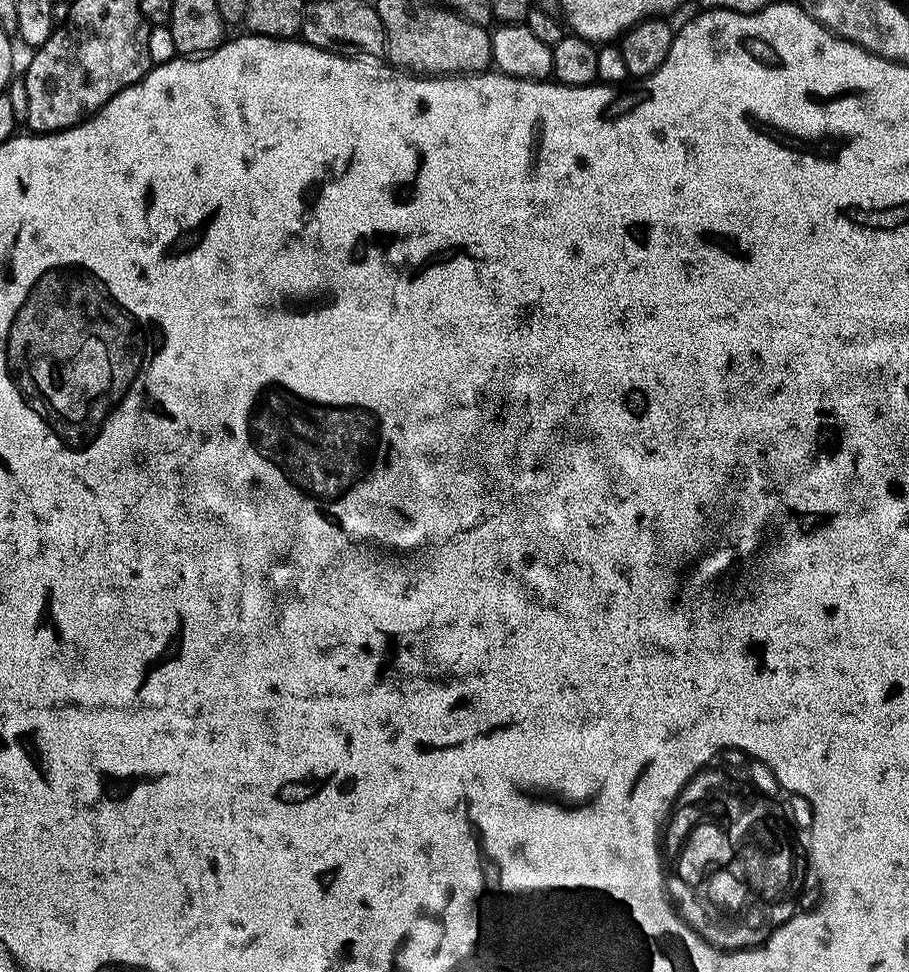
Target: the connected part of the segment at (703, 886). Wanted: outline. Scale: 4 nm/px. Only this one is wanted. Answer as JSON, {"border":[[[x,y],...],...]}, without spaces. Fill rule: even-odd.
{"border":[[[733,872],[722,874],[722,886],[716,888],[714,874],[698,876],[698,882],[692,884],[688,880],[684,882],[670,882],[670,894],[672,902],[676,905],[676,911],[688,926],[703,940],[709,942],[714,950],[723,952],[736,951],[736,943],[742,940],[742,934],[746,930],[746,914],[742,914],[743,908],[748,908],[748,892],[754,890],[754,882],[749,881],[745,885],[740,880],[734,880]],[[732,894],[740,898],[730,898]]]}

